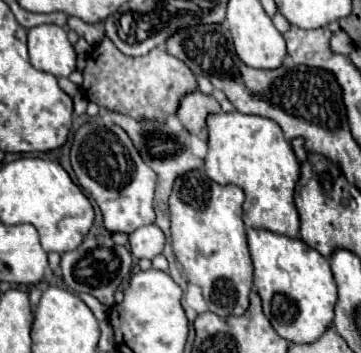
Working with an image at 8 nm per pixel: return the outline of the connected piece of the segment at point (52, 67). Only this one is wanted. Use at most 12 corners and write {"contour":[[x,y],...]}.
{"contour":[[63,28],[29,30],[37,70],[69,76],[75,50]]}

